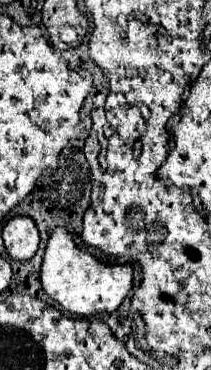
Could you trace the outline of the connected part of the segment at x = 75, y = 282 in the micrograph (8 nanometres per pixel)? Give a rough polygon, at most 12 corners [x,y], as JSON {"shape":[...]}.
{"shape":[[55,227],[41,285],[73,315],[113,313],[133,267],[101,263]]}

